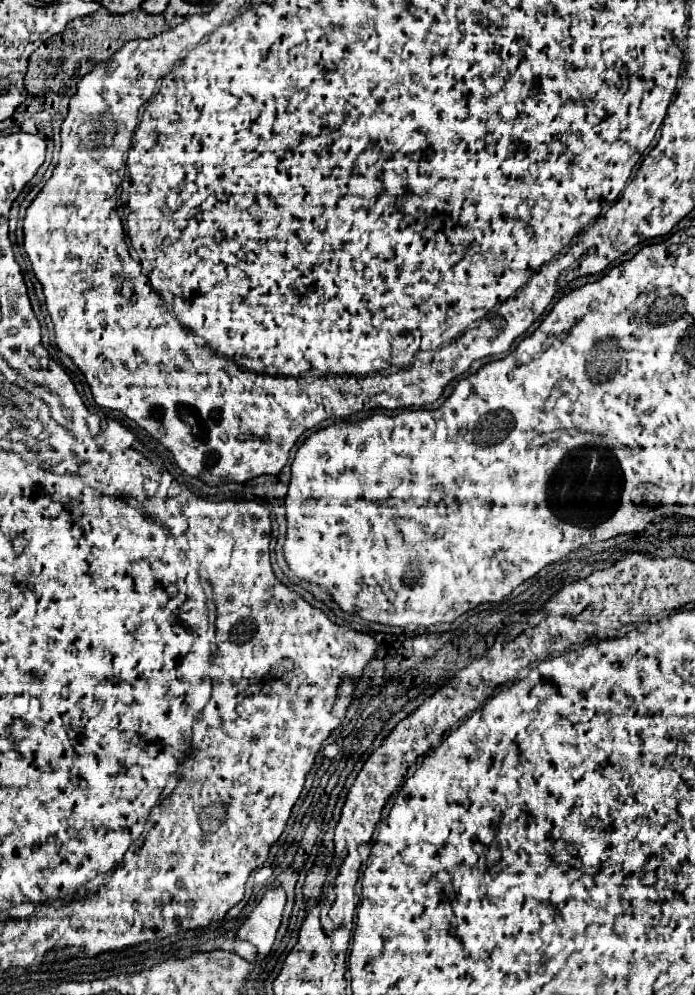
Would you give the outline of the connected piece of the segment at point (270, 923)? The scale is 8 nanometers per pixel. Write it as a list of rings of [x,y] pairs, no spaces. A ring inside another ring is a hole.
[[[282,887],[268,889],[258,907],[252,911],[252,915],[246,919],[252,927],[252,941],[256,947],[256,963],[260,963],[272,949],[272,943],[276,939],[276,931],[280,927],[282,909],[286,903],[286,893]]]

